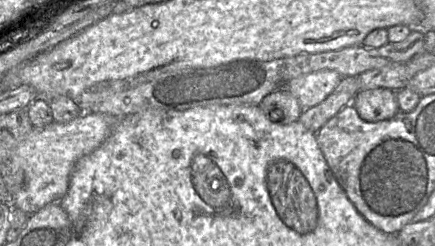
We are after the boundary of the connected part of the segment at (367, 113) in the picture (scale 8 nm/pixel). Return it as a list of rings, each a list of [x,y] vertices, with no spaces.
[[[387,88],[359,90],[351,103],[368,122],[388,120],[400,112],[396,92]]]

